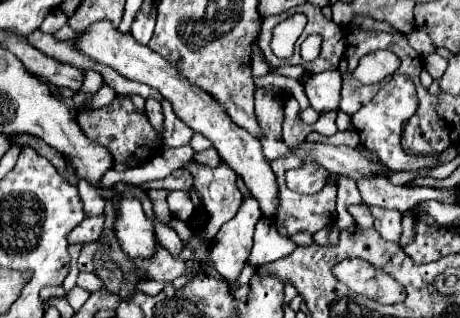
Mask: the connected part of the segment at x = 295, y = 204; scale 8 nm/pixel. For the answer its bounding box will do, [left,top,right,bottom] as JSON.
[270,156,336,236]

